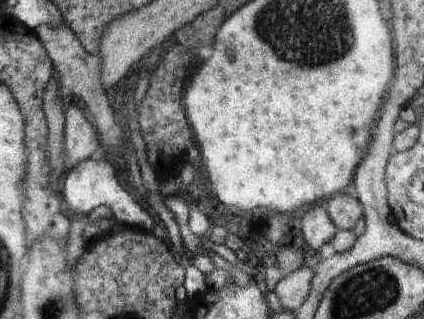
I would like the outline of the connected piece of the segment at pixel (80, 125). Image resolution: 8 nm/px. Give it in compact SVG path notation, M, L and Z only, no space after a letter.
M70 105L65 111L66 173L100 151L100 135L86 110Z

